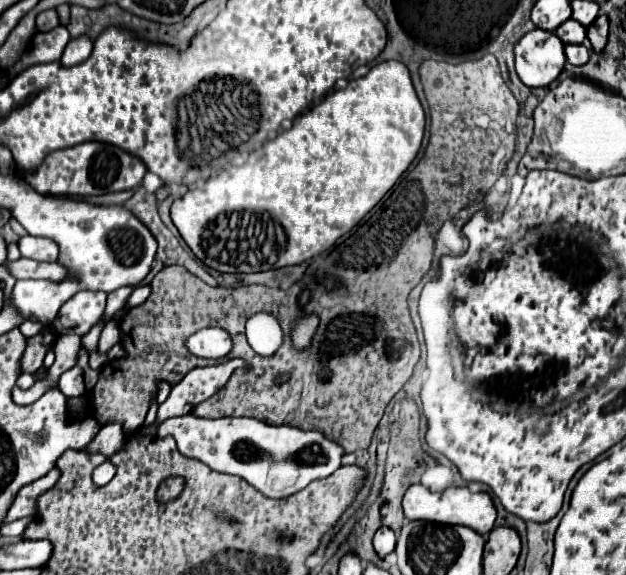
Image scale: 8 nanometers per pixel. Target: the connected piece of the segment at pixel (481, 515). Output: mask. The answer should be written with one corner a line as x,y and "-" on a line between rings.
410,485
410,489
404,495
402,507
404,507
404,515
412,521
426,519
426,521
436,521
436,523
446,523
446,525
464,525
464,527
474,529
480,535
488,535
496,521
496,509
492,505
490,495
472,493
468,487
448,487
440,493
434,493
424,485

